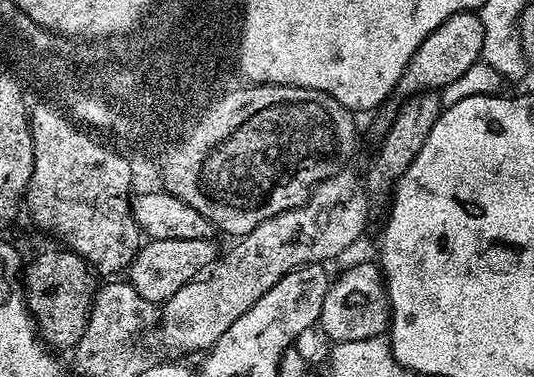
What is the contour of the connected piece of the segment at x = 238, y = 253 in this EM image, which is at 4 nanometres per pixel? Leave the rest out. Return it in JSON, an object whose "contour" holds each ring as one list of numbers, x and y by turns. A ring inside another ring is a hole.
{"contour":[[342,171,319,183,319,187,313,189,313,194,299,207,291,211,283,211,252,229,236,242,237,246,229,254,222,256,208,270,207,275,201,275,196,280,186,283,179,291,164,301,159,309,159,324,156,326,161,341,169,349,177,353,197,353,208,351,213,348,214,343,243,315,254,303,261,298,283,275,287,275,292,269,298,269,300,265,311,265,314,263,326,263,332,257,345,253,361,237,365,224,369,221,370,194,366,186,350,171]]}

